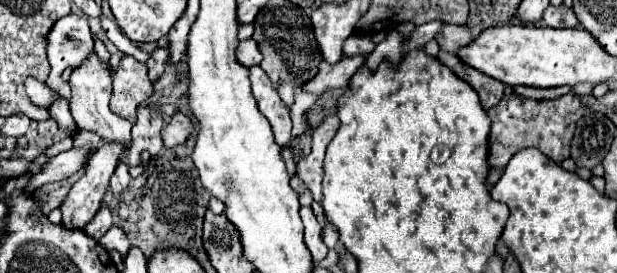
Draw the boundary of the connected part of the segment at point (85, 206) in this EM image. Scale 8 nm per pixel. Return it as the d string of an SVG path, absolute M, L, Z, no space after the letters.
M102 142L94 154L90 156L90 162L86 162L86 170L84 170L84 176L70 188L70 194L66 196L66 200L62 202L60 206L60 212L62 212L62 226L64 228L70 228L70 230L80 230L84 228L84 224L88 224L92 220L92 216L96 214L96 210L100 208L102 204L102 198L104 198L104 192L110 184L110 178L116 170L116 164L122 160L122 154L124 154L126 146L118 146L118 142Z

